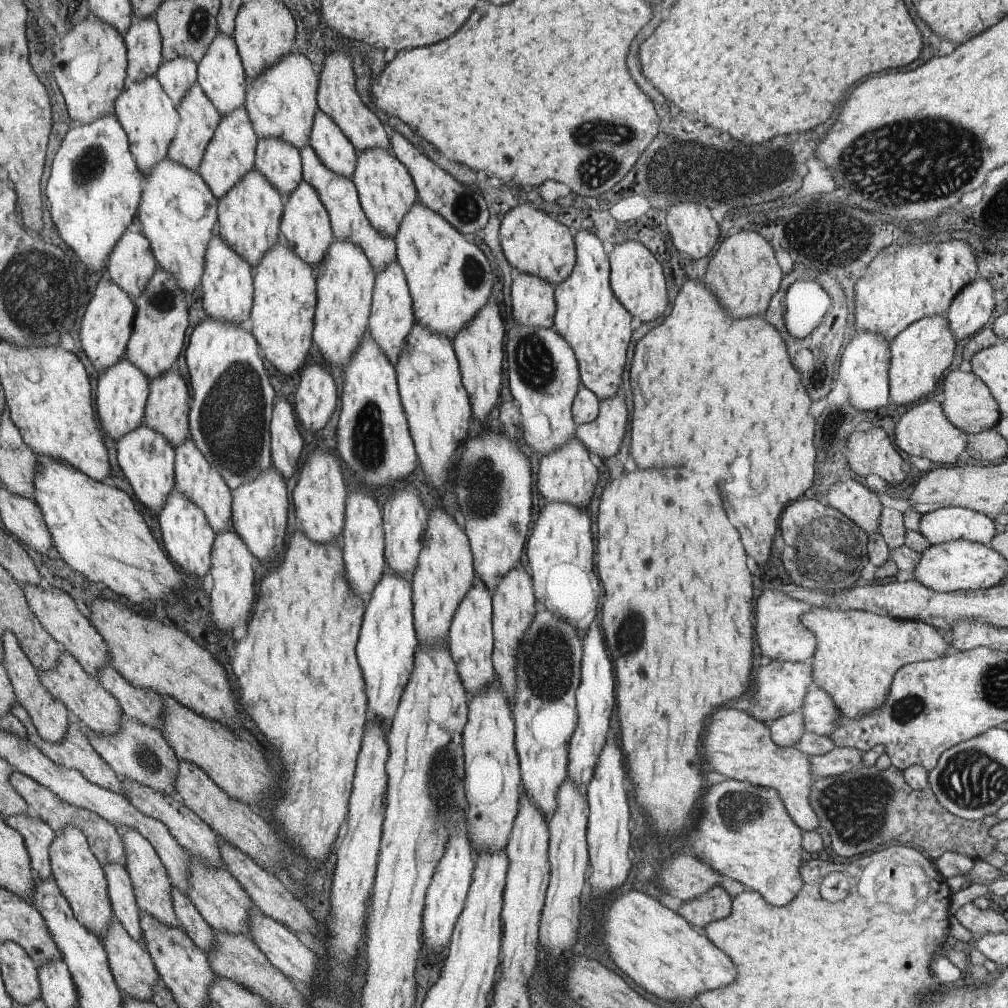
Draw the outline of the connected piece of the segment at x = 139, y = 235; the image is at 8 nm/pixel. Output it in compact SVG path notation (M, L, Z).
M128 228L109 253L104 275L135 299L144 291L157 269L144 233Z

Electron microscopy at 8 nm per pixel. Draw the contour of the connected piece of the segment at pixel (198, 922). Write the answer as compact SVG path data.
M171 885L172 908L180 927L191 937L197 948L208 952L212 943L213 929L201 918L186 893Z

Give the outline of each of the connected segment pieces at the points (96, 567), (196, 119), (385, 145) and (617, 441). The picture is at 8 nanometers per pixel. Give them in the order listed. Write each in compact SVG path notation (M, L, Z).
M36 455L37 468L33 480L33 500L40 511L50 534L52 546L60 558L73 570L79 572L92 583L101 583L119 596L125 596L132 604L142 604L149 608L157 600L173 602L173 590L181 586L181 578L175 572L173 564L165 558L155 540L151 540L149 530L145 528L141 514L135 510L131 498L121 490L95 482L65 461L52 456Z
M197 82L192 87L189 87L184 99L181 99L181 102L175 106L179 120L176 135L168 146L167 158L199 174L198 168L200 167L201 159L203 159L205 147L211 142L212 136L219 126L220 113L212 101L205 96Z
M329 46L326 57L321 66L320 86L317 87L317 104L321 112L324 112L341 129L353 144L356 152L362 153L369 149L384 149L389 152L390 144L387 142L387 134L379 120L375 120L375 114L363 104L357 94L352 58L348 53L333 50Z
M618 394L599 402L596 419L576 426L574 438L588 454L595 454L602 460L611 458L619 450L627 426L627 410Z

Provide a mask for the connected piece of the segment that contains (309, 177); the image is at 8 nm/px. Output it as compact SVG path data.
M305 145L299 151L301 164L304 164L304 181L315 188L322 204L327 209L333 238L353 242L359 246L377 272L381 272L393 261L396 262L395 240L378 233L367 222L360 207L359 193L356 191L356 185L352 183L352 180L329 170L309 145Z

